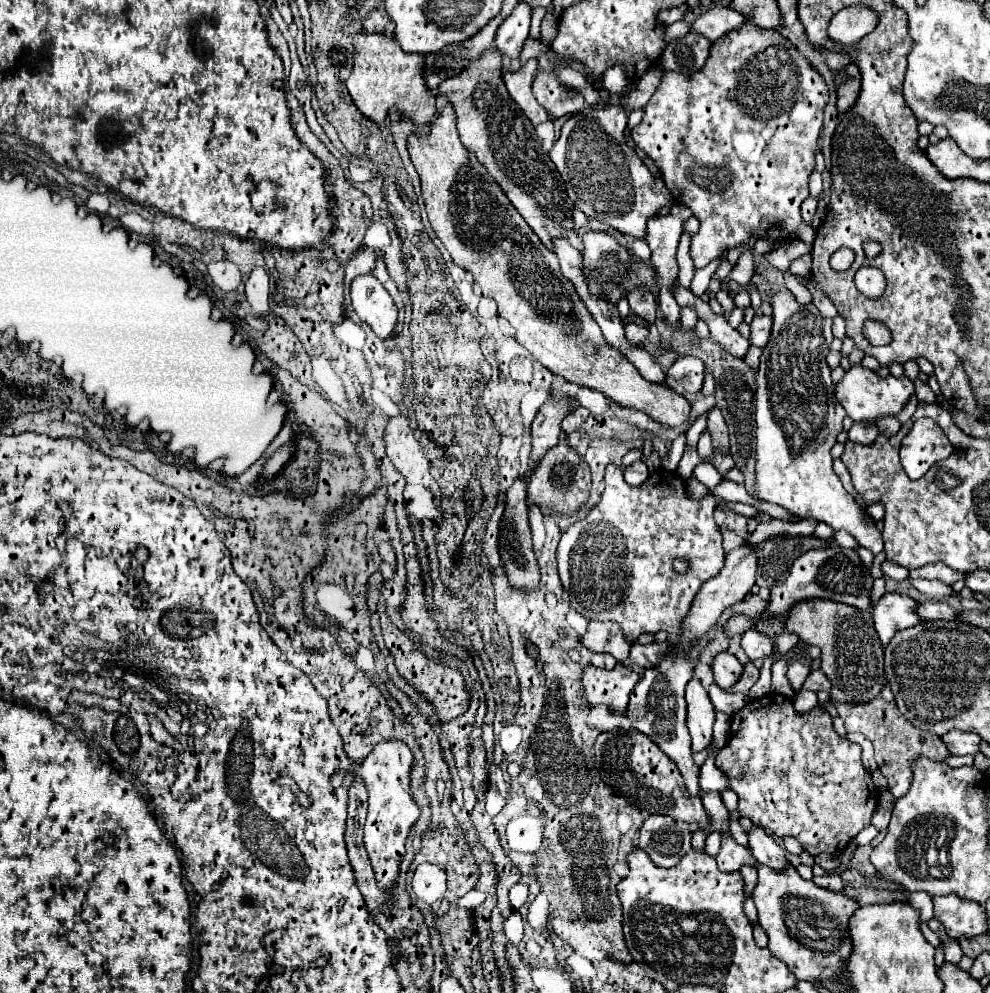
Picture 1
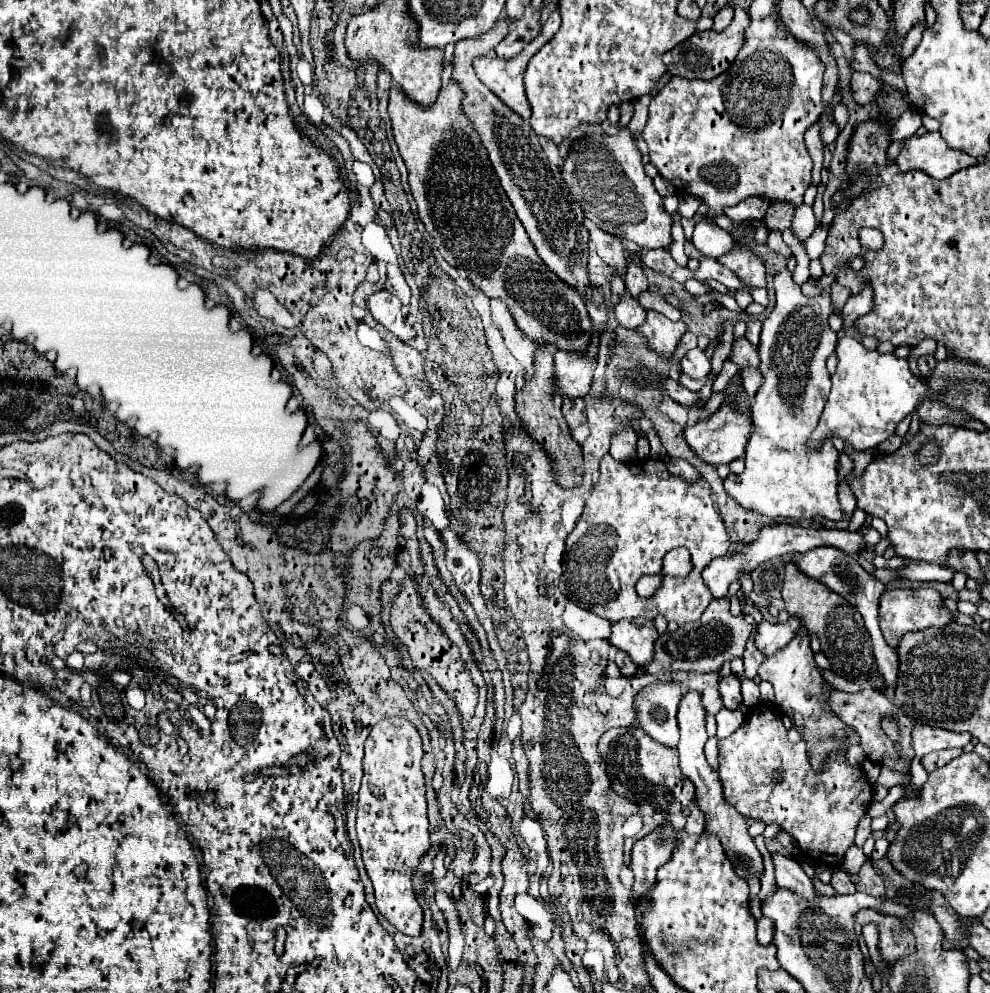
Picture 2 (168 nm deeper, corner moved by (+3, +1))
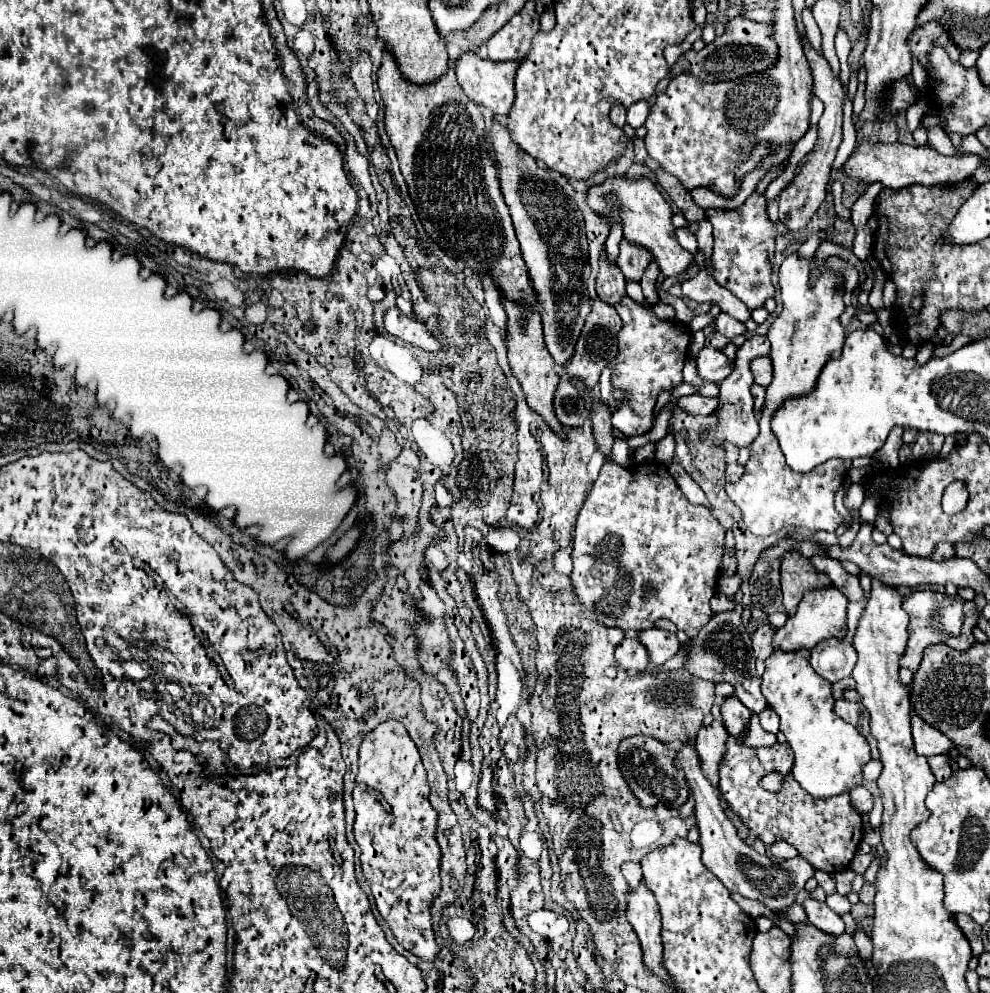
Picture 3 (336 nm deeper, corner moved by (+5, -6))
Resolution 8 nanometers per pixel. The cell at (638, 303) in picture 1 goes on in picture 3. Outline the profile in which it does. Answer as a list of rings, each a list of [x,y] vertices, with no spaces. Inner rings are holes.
[[[625,238],[619,242],[619,256],[617,262],[625,274],[627,280],[639,282],[643,272],[647,270],[647,266],[653,262],[653,254],[647,254],[647,250],[643,250],[643,246],[631,246],[631,242],[627,242]]]

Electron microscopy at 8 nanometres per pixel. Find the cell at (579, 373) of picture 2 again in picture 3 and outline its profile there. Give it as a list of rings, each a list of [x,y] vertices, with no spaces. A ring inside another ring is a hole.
[[[599,298],[593,300],[593,308],[585,320],[585,326],[581,330],[581,336],[579,336],[579,342],[575,346],[575,354],[573,358],[569,360],[569,364],[563,368],[571,380],[577,380],[581,378],[585,382],[587,388],[593,388],[597,382],[599,382],[599,376],[601,376],[601,370],[607,366],[607,362],[611,358],[617,356],[617,334],[621,330],[621,318],[617,314],[617,310],[607,304],[607,302],[601,302]]]

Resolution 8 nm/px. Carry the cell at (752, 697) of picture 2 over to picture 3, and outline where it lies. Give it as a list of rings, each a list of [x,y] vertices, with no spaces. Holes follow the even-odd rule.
[[[737,604],[731,612],[715,614],[707,626],[691,640],[691,646],[685,646],[689,650],[689,662],[685,668],[703,680],[711,682],[729,682],[735,688],[737,698],[755,714],[767,708],[767,700],[761,694],[761,678],[755,672],[755,656],[751,648],[751,638],[741,624],[741,606]]]

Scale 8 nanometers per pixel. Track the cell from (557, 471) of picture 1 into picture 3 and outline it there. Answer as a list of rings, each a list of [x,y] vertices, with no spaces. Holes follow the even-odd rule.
[[[503,298],[503,306],[507,312],[507,330],[505,330],[505,344],[507,344],[507,356],[509,356],[509,366],[513,374],[519,378],[529,408],[533,408],[537,414],[545,418],[545,422],[551,426],[551,430],[559,436],[565,436],[563,428],[559,426],[559,420],[555,418],[553,410],[553,392],[559,384],[559,370],[547,354],[547,346],[543,342],[543,326],[541,326],[541,316],[537,310],[531,310],[531,306],[515,306],[509,298]]]

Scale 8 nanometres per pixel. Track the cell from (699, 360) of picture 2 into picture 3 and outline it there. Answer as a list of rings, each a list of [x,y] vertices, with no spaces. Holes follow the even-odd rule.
[[[705,346],[699,354],[697,354],[697,372],[703,380],[721,384],[723,378],[727,378],[733,370],[733,362],[717,348]]]

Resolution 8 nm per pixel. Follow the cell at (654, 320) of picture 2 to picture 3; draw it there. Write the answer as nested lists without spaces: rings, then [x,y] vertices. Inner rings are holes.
[[[627,294],[615,308],[623,320],[623,328],[617,338],[619,354],[609,362],[613,368],[611,384],[613,388],[627,392],[627,396],[621,398],[621,404],[611,414],[611,424],[625,436],[637,436],[653,428],[657,396],[683,382],[683,364],[691,342],[691,328],[679,320],[659,320],[647,302],[639,304]]]

